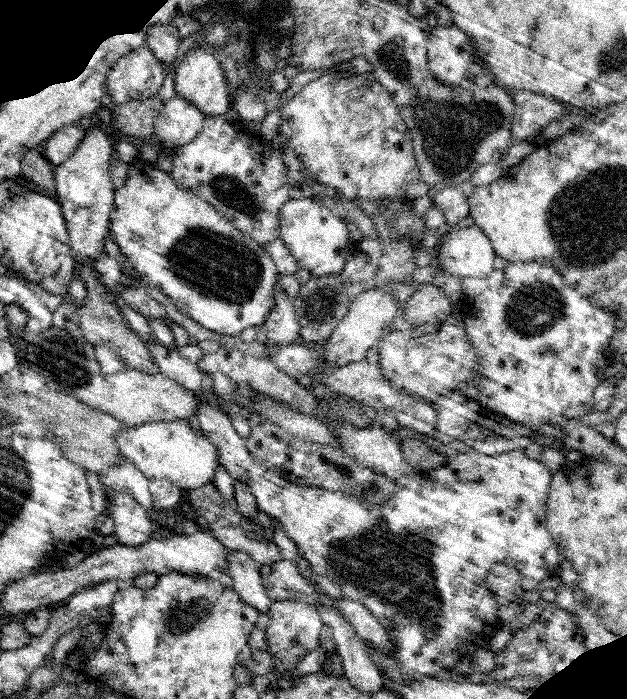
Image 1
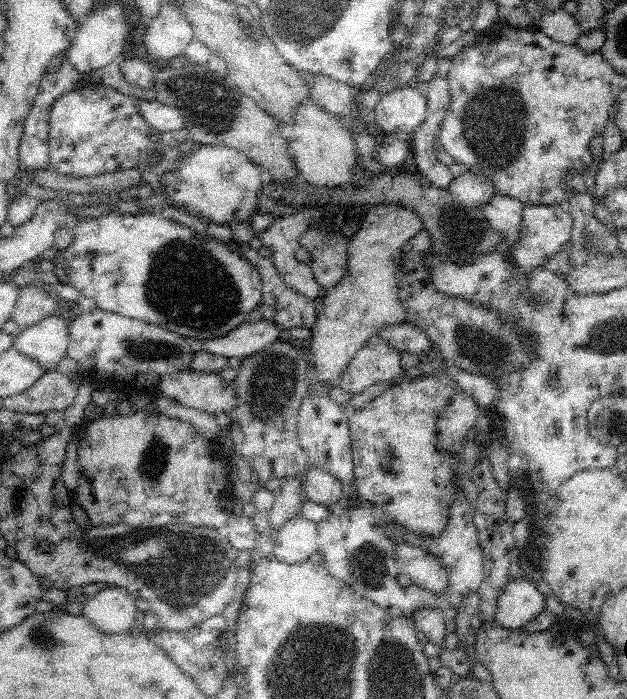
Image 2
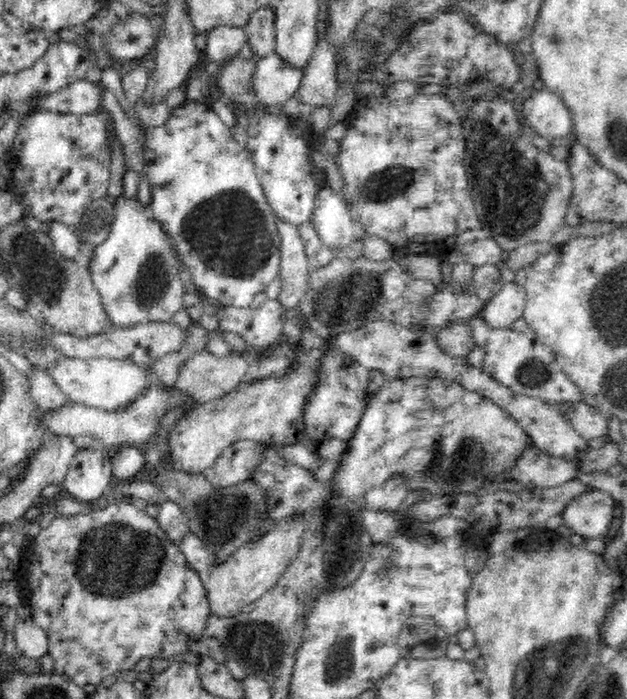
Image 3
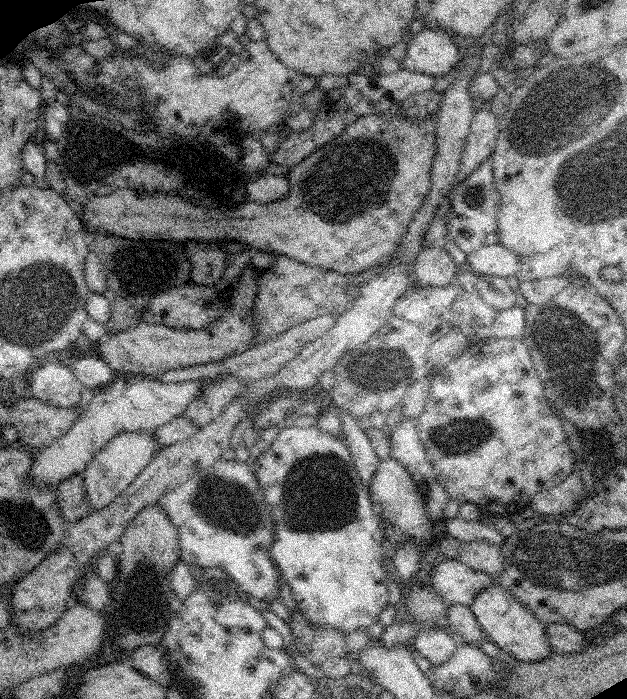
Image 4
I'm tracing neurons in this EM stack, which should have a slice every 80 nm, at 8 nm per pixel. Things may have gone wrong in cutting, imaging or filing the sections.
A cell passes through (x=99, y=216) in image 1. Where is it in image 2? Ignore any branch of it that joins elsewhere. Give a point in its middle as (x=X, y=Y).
(x=35, y=239)

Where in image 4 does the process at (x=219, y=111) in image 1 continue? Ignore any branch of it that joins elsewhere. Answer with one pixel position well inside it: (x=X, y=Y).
(x=508, y=624)

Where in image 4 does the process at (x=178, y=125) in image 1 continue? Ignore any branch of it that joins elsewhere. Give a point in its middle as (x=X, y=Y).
(x=454, y=581)

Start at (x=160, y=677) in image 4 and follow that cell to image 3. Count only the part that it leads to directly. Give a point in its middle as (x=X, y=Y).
(x=2, y=209)

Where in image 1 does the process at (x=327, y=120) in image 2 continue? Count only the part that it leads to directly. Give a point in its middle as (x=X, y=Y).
(x=181, y=452)

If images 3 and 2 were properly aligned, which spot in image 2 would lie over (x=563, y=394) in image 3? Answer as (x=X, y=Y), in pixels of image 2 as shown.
(x=392, y=592)

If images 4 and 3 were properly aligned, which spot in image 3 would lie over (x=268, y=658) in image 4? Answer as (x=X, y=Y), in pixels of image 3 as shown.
(x=86, y=135)

